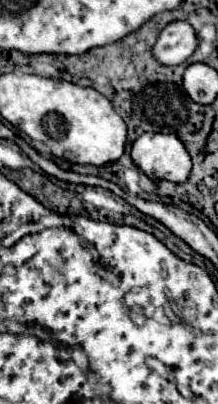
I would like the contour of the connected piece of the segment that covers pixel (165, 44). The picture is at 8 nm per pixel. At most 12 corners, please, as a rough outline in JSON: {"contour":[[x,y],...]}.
{"contour":[[173,21],[161,33],[153,55],[179,65],[197,49],[195,29]]}

